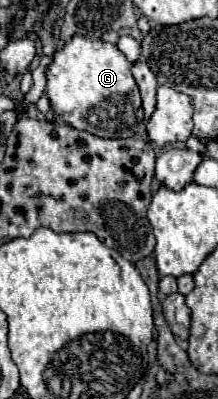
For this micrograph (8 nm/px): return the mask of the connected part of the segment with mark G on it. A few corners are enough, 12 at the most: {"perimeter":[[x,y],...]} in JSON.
{"perimeter":[[73,35],[45,95],[79,131],[143,137],[141,95],[117,45]]}

